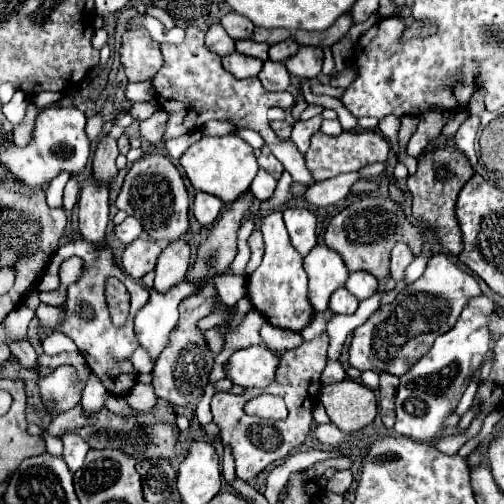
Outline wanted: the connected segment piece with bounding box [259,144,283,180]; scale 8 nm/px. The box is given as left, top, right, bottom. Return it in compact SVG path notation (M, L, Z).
M265 144L263 148L261 148L261 158L259 158L259 166L263 168L263 170L267 170L275 180L279 180L281 178L281 162L271 154L271 150L269 150L269 146Z

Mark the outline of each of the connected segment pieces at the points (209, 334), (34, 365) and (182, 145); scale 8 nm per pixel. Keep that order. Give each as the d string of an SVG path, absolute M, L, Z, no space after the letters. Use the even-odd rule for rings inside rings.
M219 328L207 330L207 332L205 332L205 338L209 340L209 348L211 348L215 354L219 354L219 352L223 350L225 340L223 340L223 334L221 334L221 330L219 330Z
M17 340L17 342L9 342L11 348L11 356L15 358L15 362L19 362L23 368L39 372L39 362L37 362L37 354L33 350L33 346L25 340Z
M193 130L193 132L185 134L185 136L175 138L175 140L167 140L167 142L165 142L165 148L167 148L167 152L169 152L171 158L179 160L181 154L183 154L191 144L195 144L197 140L201 140L201 136L203 136L201 130Z

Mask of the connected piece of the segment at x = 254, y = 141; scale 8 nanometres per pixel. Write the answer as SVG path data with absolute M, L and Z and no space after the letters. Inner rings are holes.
M237 126L235 128L235 134L239 136L239 138L243 138L249 146L253 146L253 148L261 148L263 146L263 138L255 132L255 130L247 130L247 128L241 128L241 126Z

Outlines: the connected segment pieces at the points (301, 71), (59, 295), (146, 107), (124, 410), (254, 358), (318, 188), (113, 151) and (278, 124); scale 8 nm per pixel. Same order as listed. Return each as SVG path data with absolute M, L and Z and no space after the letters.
M301 46L297 54L285 60L285 66L291 74L299 78L315 78L321 72L323 50L319 46Z
M59 288L57 292L41 292L39 298L47 306L61 306L65 300L65 288Z
M133 103L130 113L137 120L145 120L158 109L159 107L157 105L151 103Z
M109 396L109 398L105 398L107 402L105 402L105 408L107 410L111 410L111 412L117 412L117 414L133 414L131 412L131 408L129 408L129 404L123 400L123 398L119 398L119 396Z
M259 344L259 346L249 346L243 350L237 350L229 358L229 368L227 378L233 380L233 384L239 386L269 386L275 380L275 372L279 368L281 356L273 352L271 348Z
M349 172L349 174L341 174L333 180L325 180L325 182L317 182L309 188L307 192L307 202L311 202L313 206L329 206L339 202L341 198L345 198L351 192L351 186L361 180L359 172Z
M101 138L97 150L93 154L93 174L99 180L113 180L117 174L115 158L117 158L117 140L115 138Z
M275 120L275 122L271 122L271 128L273 128L273 132L281 140L289 140L289 136L291 136L291 124L287 120Z

